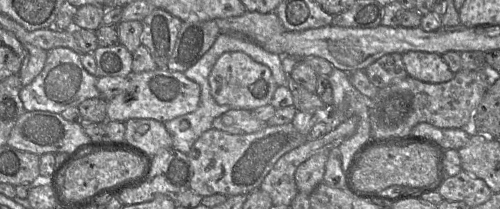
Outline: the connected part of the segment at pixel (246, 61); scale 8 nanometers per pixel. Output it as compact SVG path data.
M243 52L223 53L215 62L208 82L211 95L219 105L249 111L271 104L274 92L278 87L271 70Z

